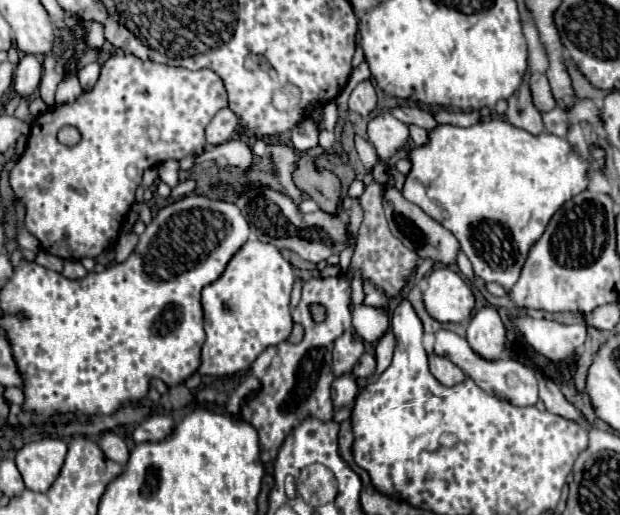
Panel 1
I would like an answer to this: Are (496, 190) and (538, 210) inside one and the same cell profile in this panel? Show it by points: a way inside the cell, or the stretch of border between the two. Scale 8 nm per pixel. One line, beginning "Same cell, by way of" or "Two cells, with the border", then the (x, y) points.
Same cell, by way of (519, 191)

